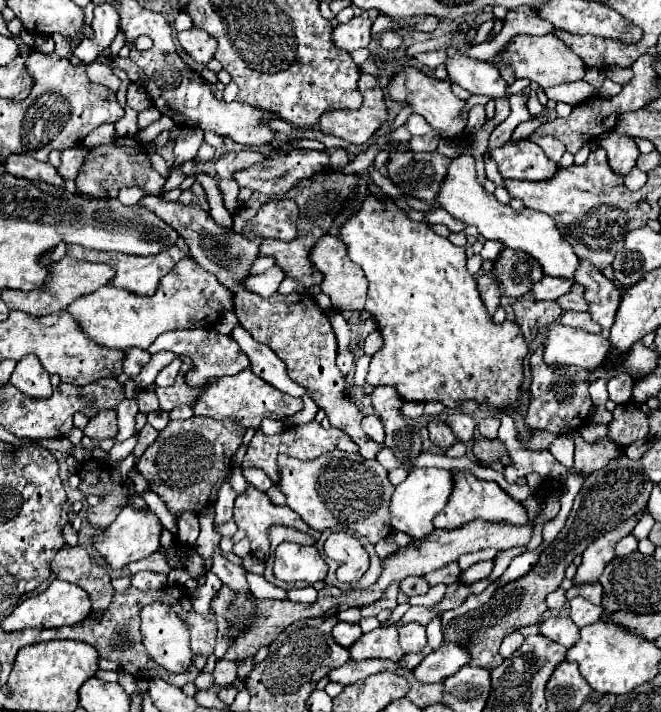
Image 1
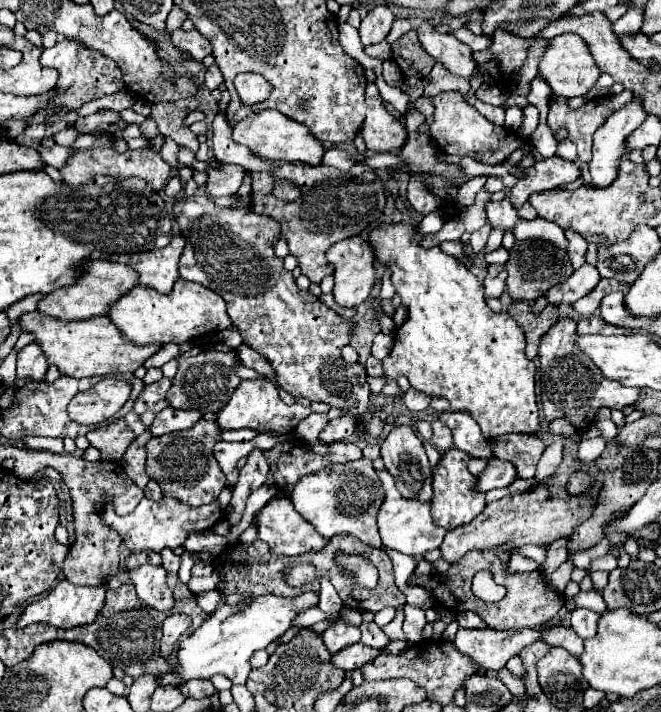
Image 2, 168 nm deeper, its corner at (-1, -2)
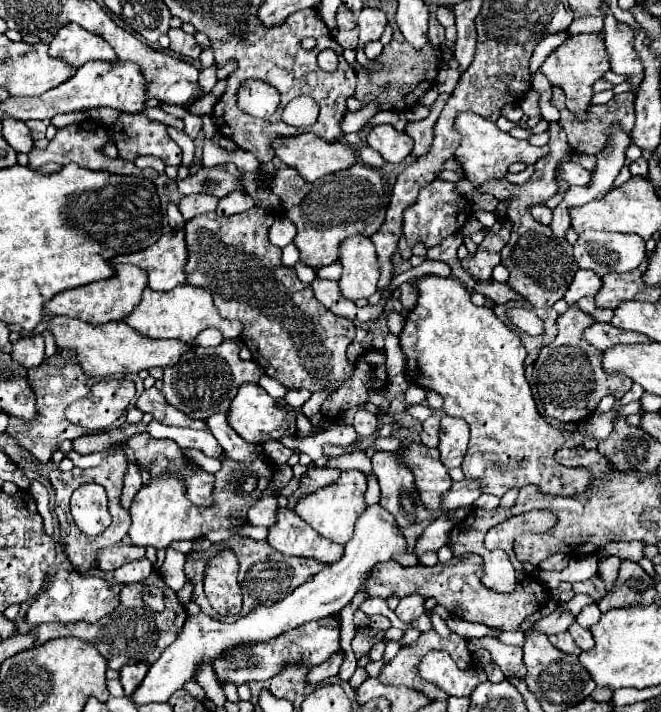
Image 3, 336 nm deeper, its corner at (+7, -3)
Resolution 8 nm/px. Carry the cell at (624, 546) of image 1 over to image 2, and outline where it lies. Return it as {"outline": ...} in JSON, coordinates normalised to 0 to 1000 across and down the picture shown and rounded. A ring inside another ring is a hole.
{"outline":[[[915,778],[915,781],[900,784],[900,787],[894,789],[891,803],[900,803],[900,801],[918,801],[918,803],[924,803],[924,801],[930,801],[930,798],[933,798],[933,784],[927,784],[924,778]]]}

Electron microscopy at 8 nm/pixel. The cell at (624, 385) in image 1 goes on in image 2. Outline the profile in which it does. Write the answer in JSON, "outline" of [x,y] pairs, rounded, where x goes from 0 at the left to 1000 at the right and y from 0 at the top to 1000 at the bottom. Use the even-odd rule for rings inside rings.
{"outline":[[[867,447],[846,449],[821,475],[815,486],[815,506],[818,506],[818,565],[825,587],[834,593],[840,587],[861,590],[870,601],[885,604],[897,596],[897,587],[906,573],[933,573],[961,567],[967,559],[964,545],[939,542],[927,534],[918,534],[909,520],[897,511],[894,503],[882,497],[873,486],[873,452]]]}

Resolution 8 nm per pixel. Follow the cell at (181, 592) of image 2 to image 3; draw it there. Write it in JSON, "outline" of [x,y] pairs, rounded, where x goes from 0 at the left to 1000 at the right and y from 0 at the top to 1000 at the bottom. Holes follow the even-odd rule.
{"outline":[[[238,802],[228,805],[228,810],[222,813],[225,822],[241,822],[250,830],[250,858],[247,861],[234,861],[225,853],[219,853],[216,838],[213,838],[213,824],[210,822],[189,822],[183,827],[183,847],[177,853],[177,858],[171,858],[168,864],[159,864],[159,869],[150,869],[147,875],[59,875],[56,881],[50,881],[44,889],[53,897],[53,909],[65,906],[68,900],[86,897],[86,895],[120,895],[126,900],[144,903],[147,900],[147,914],[159,923],[162,934],[174,942],[183,942],[186,934],[192,931],[234,931],[244,917],[268,897],[280,869],[283,869],[283,858],[280,853],[271,847],[268,833],[250,822],[250,816],[244,813],[244,808]],[[171,923],[171,931],[168,931]]]}

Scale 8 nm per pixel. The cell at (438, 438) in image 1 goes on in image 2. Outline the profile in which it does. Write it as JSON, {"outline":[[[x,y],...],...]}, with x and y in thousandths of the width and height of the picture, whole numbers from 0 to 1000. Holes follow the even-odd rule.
{"outline":[[[661,587],[652,593],[655,598],[655,615],[652,615],[652,624],[664,632],[664,635],[673,635],[685,626],[685,612],[682,612],[682,604]]]}

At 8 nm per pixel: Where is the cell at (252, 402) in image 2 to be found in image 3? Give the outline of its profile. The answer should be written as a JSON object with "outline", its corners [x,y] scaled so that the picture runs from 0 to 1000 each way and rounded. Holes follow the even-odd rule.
{"outline":[[[371,538],[365,549],[359,549],[359,560],[352,560],[343,577],[346,597],[359,605],[359,611],[365,611],[377,622],[401,622],[407,617],[422,617],[428,611],[446,611],[449,608],[446,586],[449,586],[446,574],[434,577],[431,572],[416,569],[416,560],[389,538]]]}

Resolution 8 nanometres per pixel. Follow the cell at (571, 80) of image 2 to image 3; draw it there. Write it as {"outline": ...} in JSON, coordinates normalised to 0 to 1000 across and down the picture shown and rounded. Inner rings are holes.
{"outline":[[[876,46],[864,49],[849,60],[818,91],[818,103],[834,114],[834,119],[849,122],[858,133],[858,150],[861,156],[879,162],[885,167],[885,153],[891,150],[891,142],[897,136],[897,117],[912,108],[912,103],[921,97],[921,80],[912,63],[912,52],[900,46]]]}

